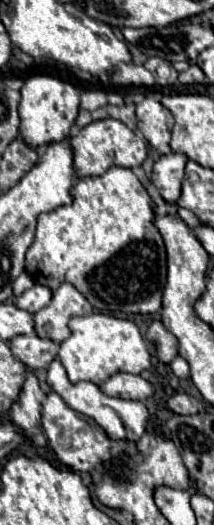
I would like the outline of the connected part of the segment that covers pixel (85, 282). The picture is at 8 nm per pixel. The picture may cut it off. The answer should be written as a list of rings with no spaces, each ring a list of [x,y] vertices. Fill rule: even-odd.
[[[110,167],[100,177],[82,177],[72,187],[72,205],[58,207],[38,217],[36,237],[26,253],[26,271],[34,283],[56,291],[64,281],[72,283],[98,311],[110,313],[156,313],[166,285],[164,241],[152,219],[152,199],[128,167]]]

